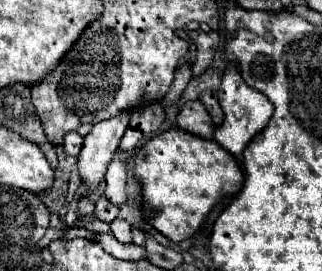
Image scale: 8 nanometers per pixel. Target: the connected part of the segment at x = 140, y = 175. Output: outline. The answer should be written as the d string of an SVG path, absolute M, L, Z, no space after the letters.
M170 128L140 146L134 160L134 176L142 188L142 202L148 208L142 210L142 218L172 242L182 242L198 234L220 198L230 198L238 194L244 182L242 168L238 160L232 158L232 154L226 154L226 150L220 148L214 140L198 138L196 134L190 134L182 128Z

